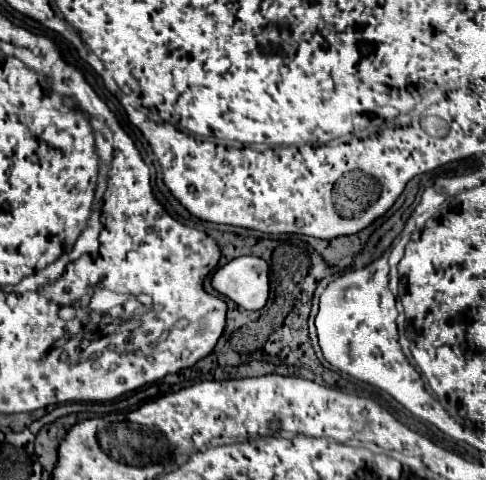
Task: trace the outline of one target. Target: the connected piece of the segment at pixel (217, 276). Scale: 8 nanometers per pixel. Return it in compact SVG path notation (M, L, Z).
M252 255L236 257L214 271L212 287L248 311L262 309L270 293L268 263Z

